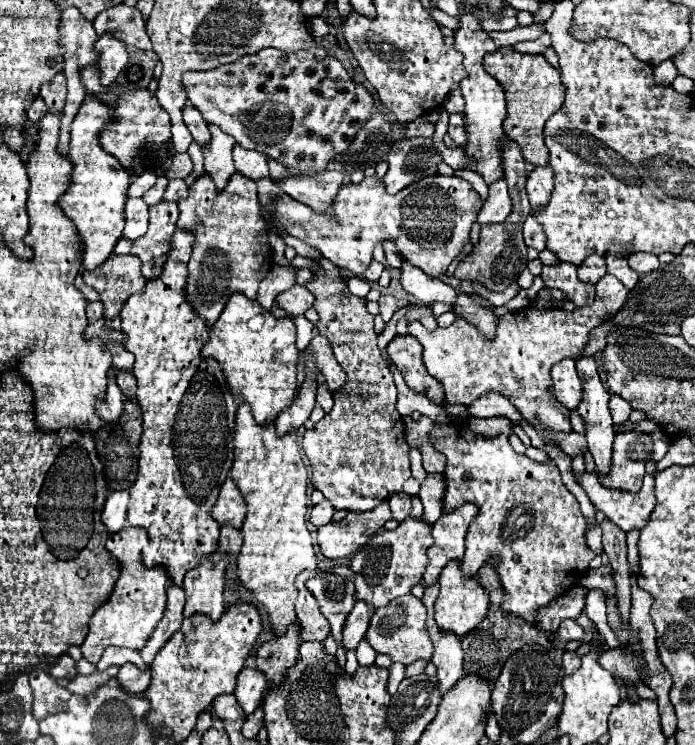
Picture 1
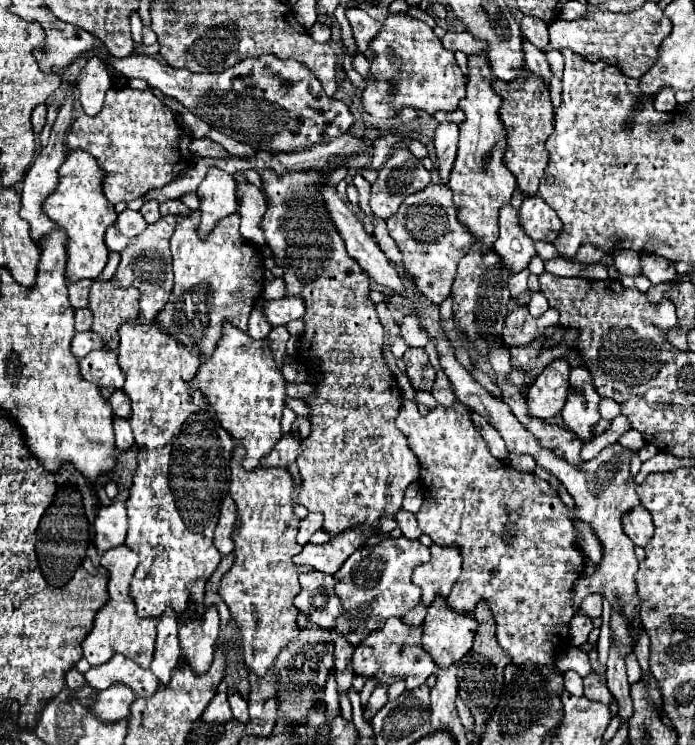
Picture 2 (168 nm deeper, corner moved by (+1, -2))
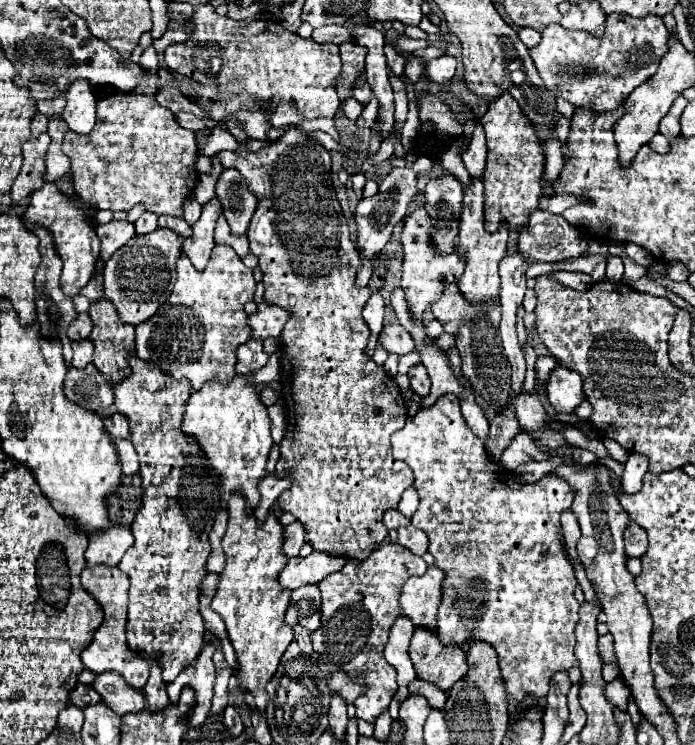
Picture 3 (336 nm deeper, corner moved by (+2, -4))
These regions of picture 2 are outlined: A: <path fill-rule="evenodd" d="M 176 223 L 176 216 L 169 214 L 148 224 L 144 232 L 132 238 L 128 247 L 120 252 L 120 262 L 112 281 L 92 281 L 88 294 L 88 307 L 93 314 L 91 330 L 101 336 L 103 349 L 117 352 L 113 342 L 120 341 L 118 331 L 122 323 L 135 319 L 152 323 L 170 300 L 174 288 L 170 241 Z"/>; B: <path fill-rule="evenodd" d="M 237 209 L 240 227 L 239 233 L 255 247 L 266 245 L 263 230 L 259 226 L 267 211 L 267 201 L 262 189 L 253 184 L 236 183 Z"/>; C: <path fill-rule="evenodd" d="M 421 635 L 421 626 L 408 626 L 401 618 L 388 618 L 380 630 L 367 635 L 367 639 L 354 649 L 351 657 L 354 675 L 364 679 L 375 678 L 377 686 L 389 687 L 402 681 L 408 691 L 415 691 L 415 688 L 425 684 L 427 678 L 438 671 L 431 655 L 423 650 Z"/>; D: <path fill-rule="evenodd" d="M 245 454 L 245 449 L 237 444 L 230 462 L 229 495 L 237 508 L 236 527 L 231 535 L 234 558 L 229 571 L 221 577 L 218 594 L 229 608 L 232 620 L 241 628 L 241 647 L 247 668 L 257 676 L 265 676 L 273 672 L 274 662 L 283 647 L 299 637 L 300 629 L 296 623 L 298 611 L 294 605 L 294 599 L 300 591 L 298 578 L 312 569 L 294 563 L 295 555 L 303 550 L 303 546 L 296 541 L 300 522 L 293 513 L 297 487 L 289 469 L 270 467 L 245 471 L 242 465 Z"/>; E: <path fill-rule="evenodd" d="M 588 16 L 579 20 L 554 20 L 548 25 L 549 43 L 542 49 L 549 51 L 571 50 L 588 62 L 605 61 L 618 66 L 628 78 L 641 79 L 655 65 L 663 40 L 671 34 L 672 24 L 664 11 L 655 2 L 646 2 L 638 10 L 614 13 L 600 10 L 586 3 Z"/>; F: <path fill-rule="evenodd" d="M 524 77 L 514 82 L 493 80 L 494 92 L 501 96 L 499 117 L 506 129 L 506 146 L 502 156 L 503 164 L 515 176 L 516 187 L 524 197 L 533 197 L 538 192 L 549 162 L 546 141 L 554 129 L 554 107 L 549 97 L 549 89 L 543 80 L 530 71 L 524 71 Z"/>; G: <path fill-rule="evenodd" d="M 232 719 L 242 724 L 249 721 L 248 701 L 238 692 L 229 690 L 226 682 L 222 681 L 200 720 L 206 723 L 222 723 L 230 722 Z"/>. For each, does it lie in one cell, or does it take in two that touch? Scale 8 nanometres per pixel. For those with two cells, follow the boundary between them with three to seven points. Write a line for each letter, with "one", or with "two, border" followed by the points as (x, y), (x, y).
A: two, border (112, 280), (112, 283), (116, 286), (132, 286), (138, 291), (138, 318)
B: one
C: one
D: one
E: one
F: one
G: two, border (229, 690), (227, 692), (227, 701), (233, 718)

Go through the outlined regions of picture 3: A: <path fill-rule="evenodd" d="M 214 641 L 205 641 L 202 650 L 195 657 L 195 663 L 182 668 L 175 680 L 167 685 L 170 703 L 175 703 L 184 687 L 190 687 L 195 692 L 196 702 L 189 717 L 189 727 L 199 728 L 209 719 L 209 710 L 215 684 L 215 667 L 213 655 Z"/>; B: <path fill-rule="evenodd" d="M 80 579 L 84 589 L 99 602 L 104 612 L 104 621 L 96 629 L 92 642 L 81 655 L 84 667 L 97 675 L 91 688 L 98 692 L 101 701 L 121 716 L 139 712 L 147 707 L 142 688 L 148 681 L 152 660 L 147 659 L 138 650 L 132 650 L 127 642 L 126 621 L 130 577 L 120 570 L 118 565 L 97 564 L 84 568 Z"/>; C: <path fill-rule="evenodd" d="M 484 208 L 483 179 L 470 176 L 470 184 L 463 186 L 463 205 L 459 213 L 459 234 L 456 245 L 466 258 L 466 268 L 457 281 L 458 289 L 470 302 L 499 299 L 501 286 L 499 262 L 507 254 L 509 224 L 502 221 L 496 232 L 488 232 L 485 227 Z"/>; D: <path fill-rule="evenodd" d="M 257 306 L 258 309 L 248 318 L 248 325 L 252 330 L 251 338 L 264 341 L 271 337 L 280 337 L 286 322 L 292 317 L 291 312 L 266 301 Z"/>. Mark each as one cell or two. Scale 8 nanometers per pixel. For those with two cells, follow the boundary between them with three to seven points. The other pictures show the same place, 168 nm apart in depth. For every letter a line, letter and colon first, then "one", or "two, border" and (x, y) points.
A: one
B: two, border (96, 674), (101, 671), (116, 671), (133, 687), (141, 689)
C: one
D: one

